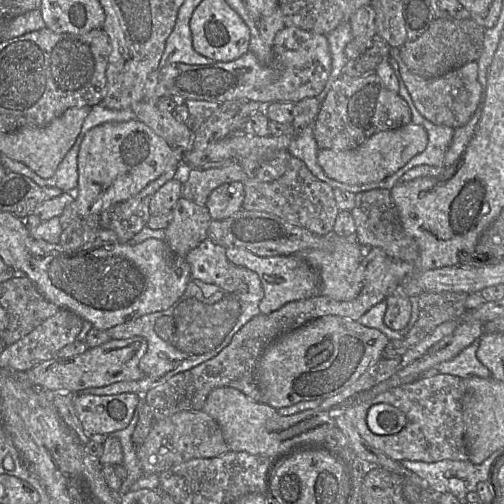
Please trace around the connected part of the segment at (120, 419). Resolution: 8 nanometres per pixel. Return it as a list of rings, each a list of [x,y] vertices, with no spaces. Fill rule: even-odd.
[[[135,393],[86,394],[76,397],[74,408],[88,436],[109,435],[127,427],[138,403],[139,395]]]

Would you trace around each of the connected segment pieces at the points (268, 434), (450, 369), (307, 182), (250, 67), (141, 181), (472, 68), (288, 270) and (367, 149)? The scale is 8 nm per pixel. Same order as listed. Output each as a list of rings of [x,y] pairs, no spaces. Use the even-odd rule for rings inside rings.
[[[218,387],[207,396],[203,409],[220,426],[230,451],[243,451],[253,455],[275,458],[293,448],[326,444],[327,432],[335,425],[334,413],[309,409],[281,416],[267,404],[257,403],[232,387]]]
[[[475,340],[453,359],[441,362],[435,367],[426,371],[422,375],[422,378],[432,377],[438,374],[450,374],[460,378],[471,376],[478,376],[481,378],[491,377],[490,370],[485,367],[476,356],[478,347],[479,340]]]
[[[290,157],[284,174],[272,182],[260,182],[247,178],[244,182],[243,209],[266,212],[314,234],[325,235],[333,229],[339,209],[333,189],[316,178],[298,158]]]
[[[285,26],[275,35],[270,61],[260,61],[247,51],[231,61],[195,65],[172,63],[159,69],[158,76],[171,95],[184,101],[203,100],[221,104],[229,100],[251,100],[267,105],[275,101],[296,103],[304,98],[317,97],[327,83],[331,65],[326,35]]]
[[[138,119],[106,122],[91,128],[78,153],[79,182],[75,199],[68,204],[59,220],[63,229],[75,218],[98,214],[137,195],[166,169],[172,147]]]
[[[390,49],[390,57],[395,57],[413,103],[419,113],[435,125],[448,126],[453,129],[466,125],[476,112],[481,95],[482,86],[478,80],[477,61],[469,62],[459,68],[451,70],[442,76],[425,79],[413,74],[399,56],[398,49]]]
[[[232,246],[226,249],[226,256],[233,264],[258,274],[264,291],[259,304],[260,314],[269,314],[291,301],[307,299],[319,293],[317,273],[297,255],[259,256],[244,248]]]
[[[411,122],[397,129],[380,131],[353,150],[319,149],[317,162],[329,178],[345,184],[362,185],[379,182],[394,174],[423,152],[427,143],[425,128]]]

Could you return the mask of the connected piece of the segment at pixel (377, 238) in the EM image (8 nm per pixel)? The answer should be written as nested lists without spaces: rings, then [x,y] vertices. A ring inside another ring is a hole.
[[[373,189],[355,194],[351,214],[355,223],[354,237],[363,248],[380,248],[394,260],[417,263],[419,250],[415,240],[403,229],[390,190]]]

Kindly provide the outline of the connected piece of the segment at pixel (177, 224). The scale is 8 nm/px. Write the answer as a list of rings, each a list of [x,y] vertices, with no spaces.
[[[180,197],[173,208],[174,218],[165,229],[165,242],[170,251],[180,257],[197,247],[207,238],[212,221],[205,205]]]

